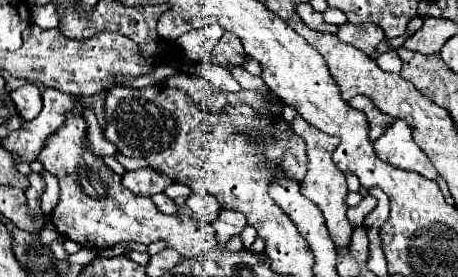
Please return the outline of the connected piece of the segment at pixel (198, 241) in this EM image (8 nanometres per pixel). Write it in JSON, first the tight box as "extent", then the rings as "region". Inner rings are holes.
{"extent":[37,114,217,258],"region":[[[65,114],[63,126],[51,134],[37,154],[37,160],[59,180],[59,204],[51,212],[51,222],[67,240],[79,242],[85,248],[107,248],[117,242],[149,244],[165,240],[167,248],[177,250],[183,258],[197,258],[217,246],[215,230],[208,222],[198,221],[181,214],[161,214],[151,198],[137,198],[121,186],[117,176],[101,156],[85,146],[87,122],[81,114]]]}

